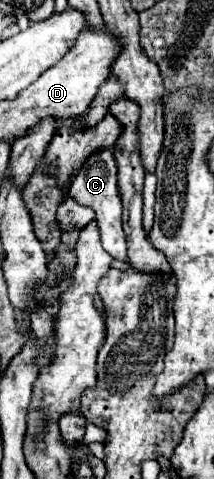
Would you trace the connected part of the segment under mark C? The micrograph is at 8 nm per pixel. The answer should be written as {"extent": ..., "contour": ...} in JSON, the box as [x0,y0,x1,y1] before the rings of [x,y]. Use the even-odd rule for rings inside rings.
{"extent":[69,148,127,262],"contour":[[[113,148],[101,150],[87,158],[87,162],[73,176],[69,196],[73,200],[77,200],[77,204],[89,206],[95,210],[95,222],[97,222],[97,228],[101,234],[103,248],[115,260],[125,262],[127,260],[127,242],[125,242],[125,234],[121,228],[121,196],[119,196],[119,188],[117,188],[117,166],[113,162]]]}

